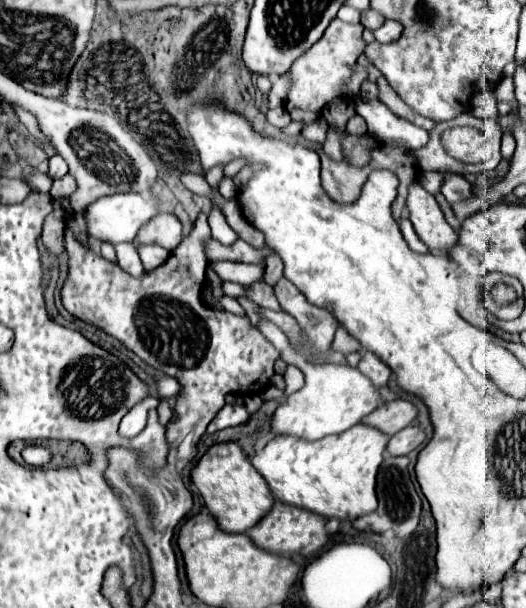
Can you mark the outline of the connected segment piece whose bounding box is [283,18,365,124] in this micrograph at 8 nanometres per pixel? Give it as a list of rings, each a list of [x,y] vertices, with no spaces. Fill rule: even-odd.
[[[335,18],[329,24],[323,38],[319,42],[315,42],[303,56],[299,56],[299,60],[295,60],[295,64],[283,74],[287,80],[293,80],[291,88],[287,92],[285,104],[285,109],[289,112],[292,121],[302,121],[305,124],[313,122],[319,116],[319,112],[323,110],[323,106],[339,96],[341,84],[351,76],[357,58],[365,50],[361,32],[363,32],[361,22],[349,24],[349,22]]]

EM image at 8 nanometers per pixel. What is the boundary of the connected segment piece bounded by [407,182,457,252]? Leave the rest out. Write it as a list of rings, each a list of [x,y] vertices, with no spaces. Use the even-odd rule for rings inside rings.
[[[415,182],[409,188],[409,220],[413,222],[419,238],[431,248],[431,252],[445,252],[457,242],[455,230],[447,224],[437,200]]]

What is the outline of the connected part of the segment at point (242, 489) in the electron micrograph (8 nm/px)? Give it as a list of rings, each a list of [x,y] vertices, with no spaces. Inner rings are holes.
[[[223,442],[211,446],[197,466],[191,470],[191,480],[199,488],[205,506],[225,532],[247,532],[253,528],[273,506],[273,494],[265,478],[249,464],[249,458],[237,442]]]

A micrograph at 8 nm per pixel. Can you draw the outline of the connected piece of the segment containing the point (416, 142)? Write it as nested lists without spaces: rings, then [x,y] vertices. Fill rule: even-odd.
[[[355,100],[357,114],[367,122],[369,134],[373,134],[377,140],[401,140],[409,144],[411,148],[423,148],[429,142],[429,132],[395,116],[383,102],[379,100]]]

